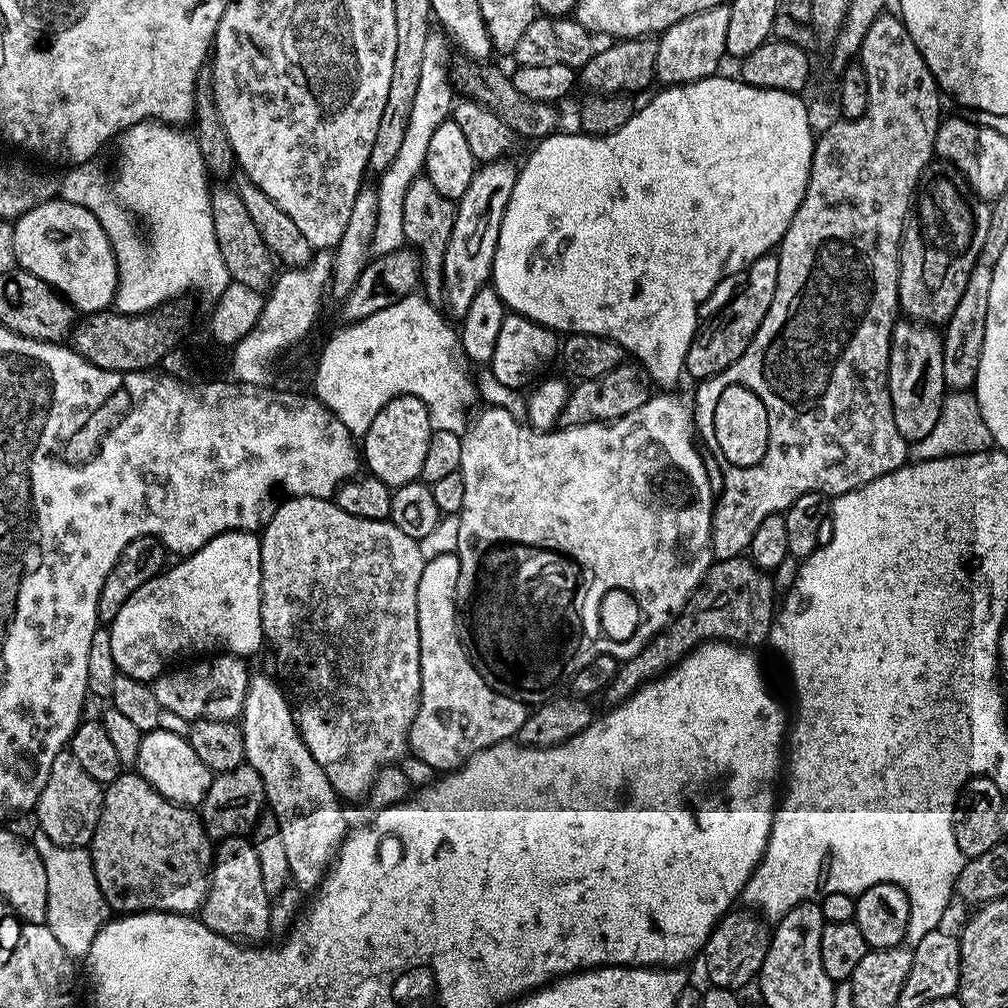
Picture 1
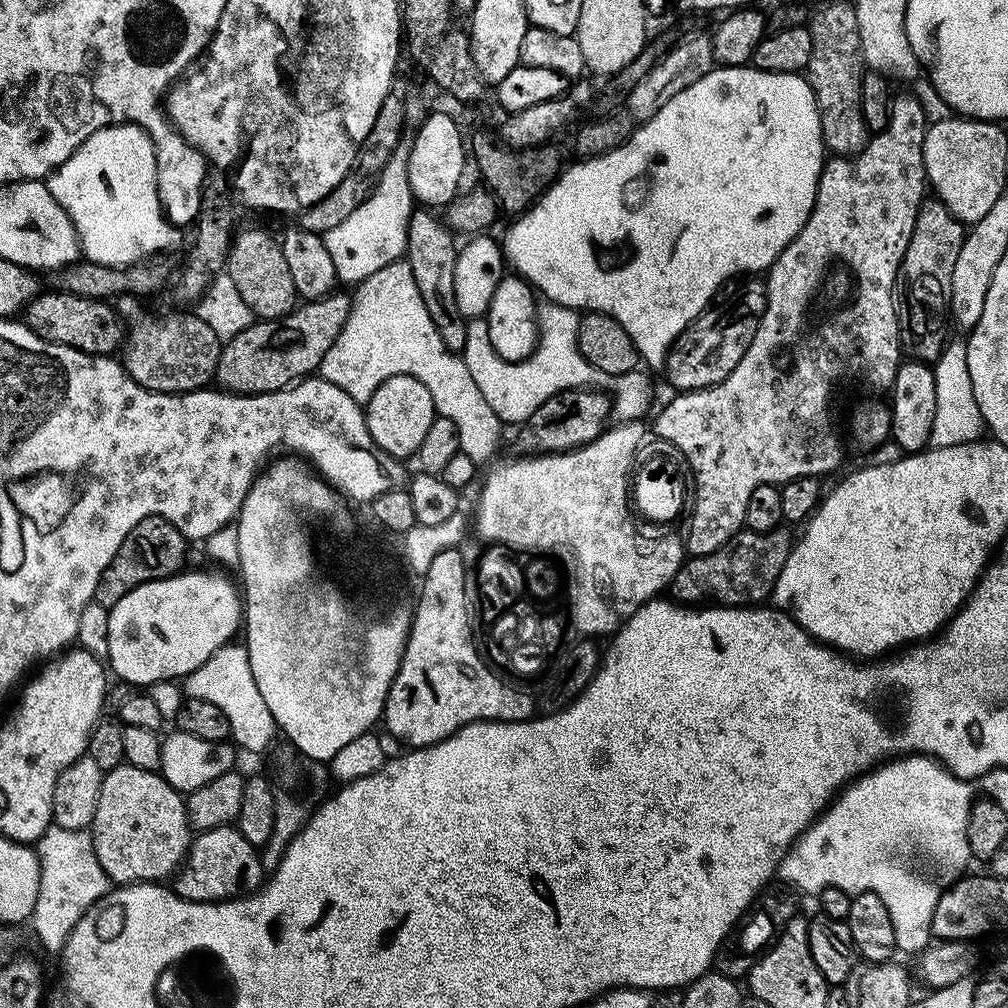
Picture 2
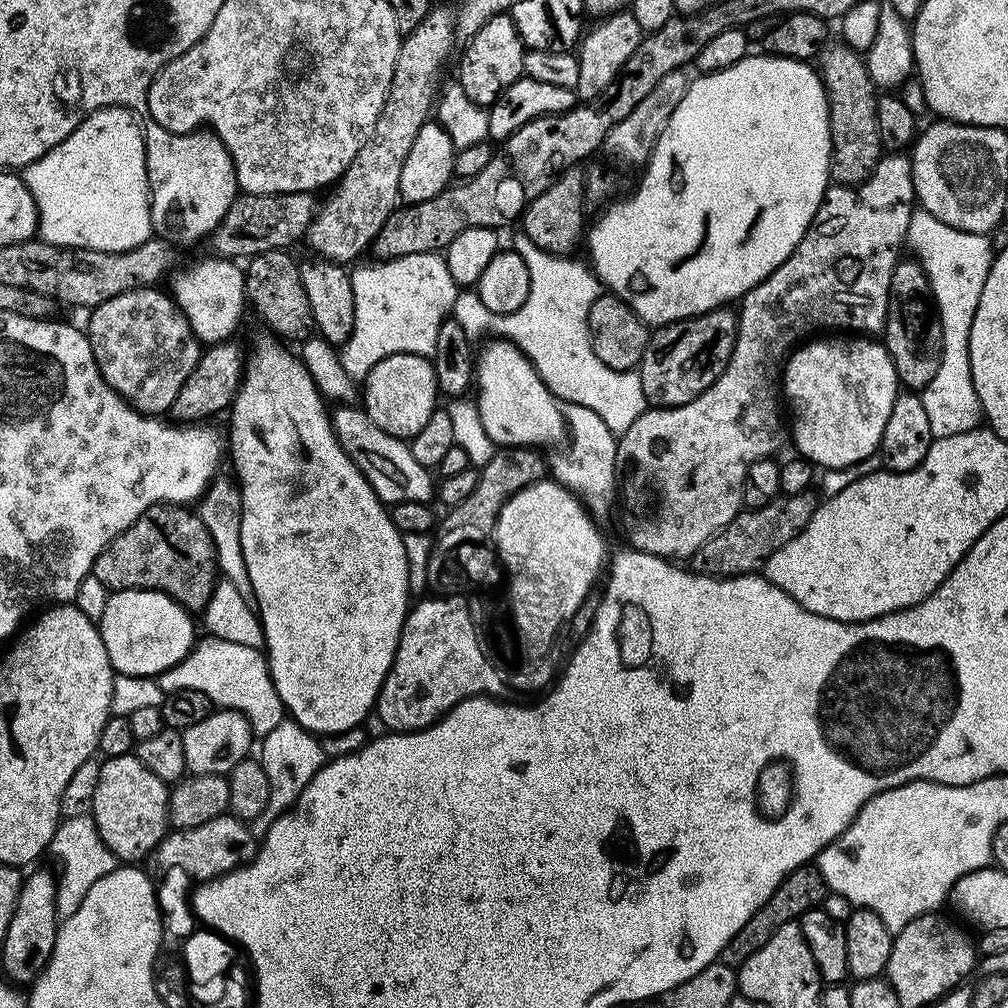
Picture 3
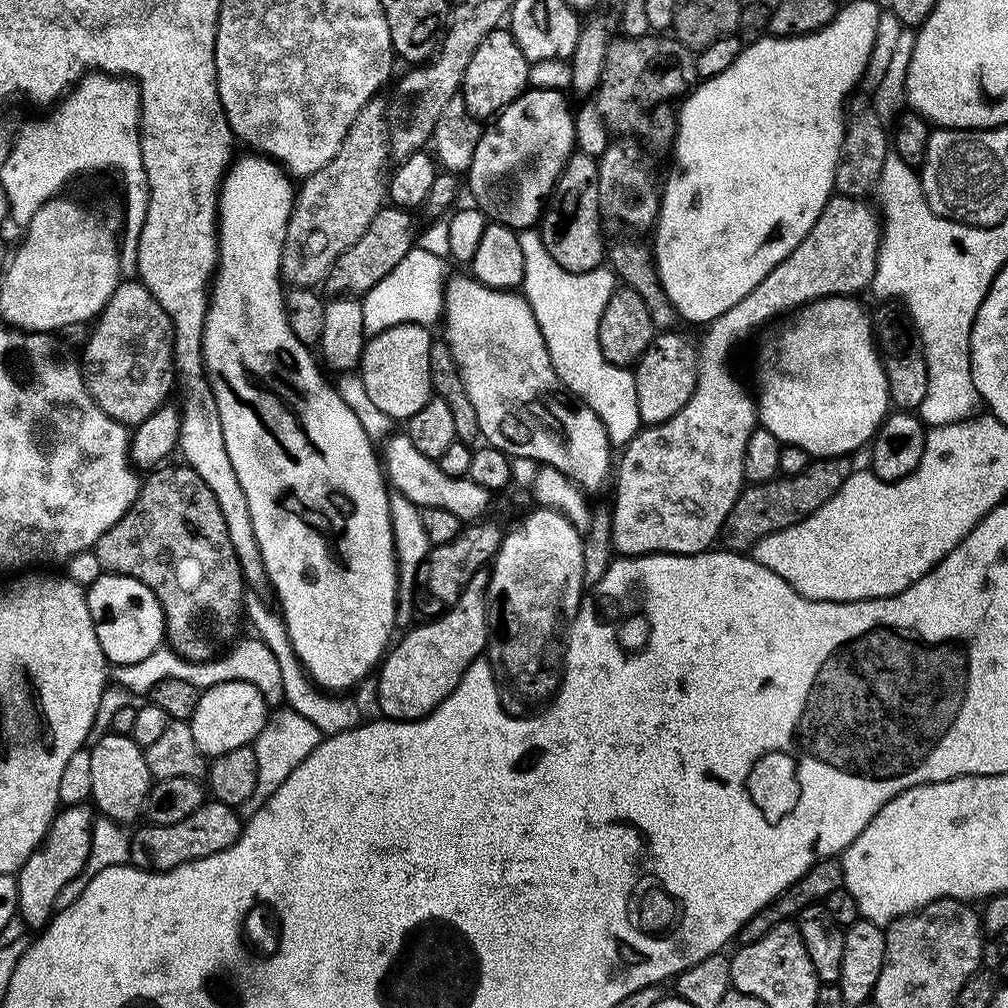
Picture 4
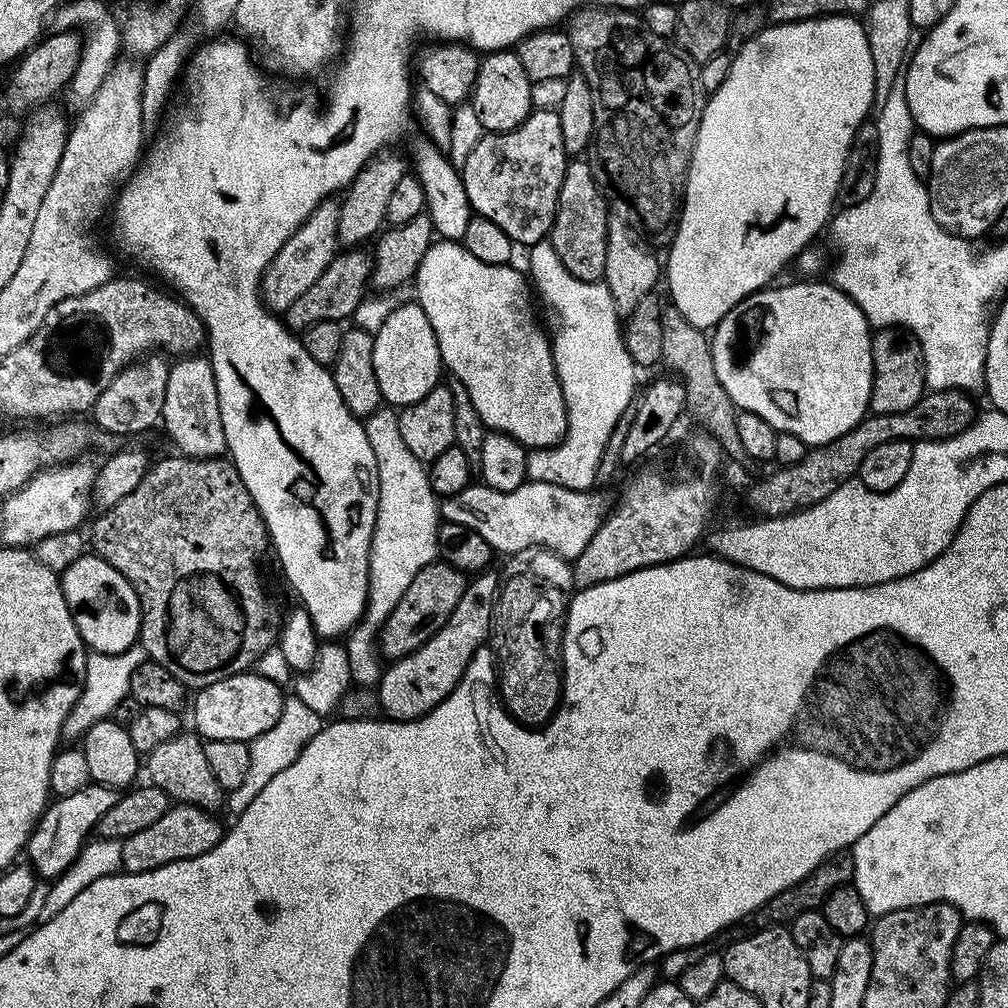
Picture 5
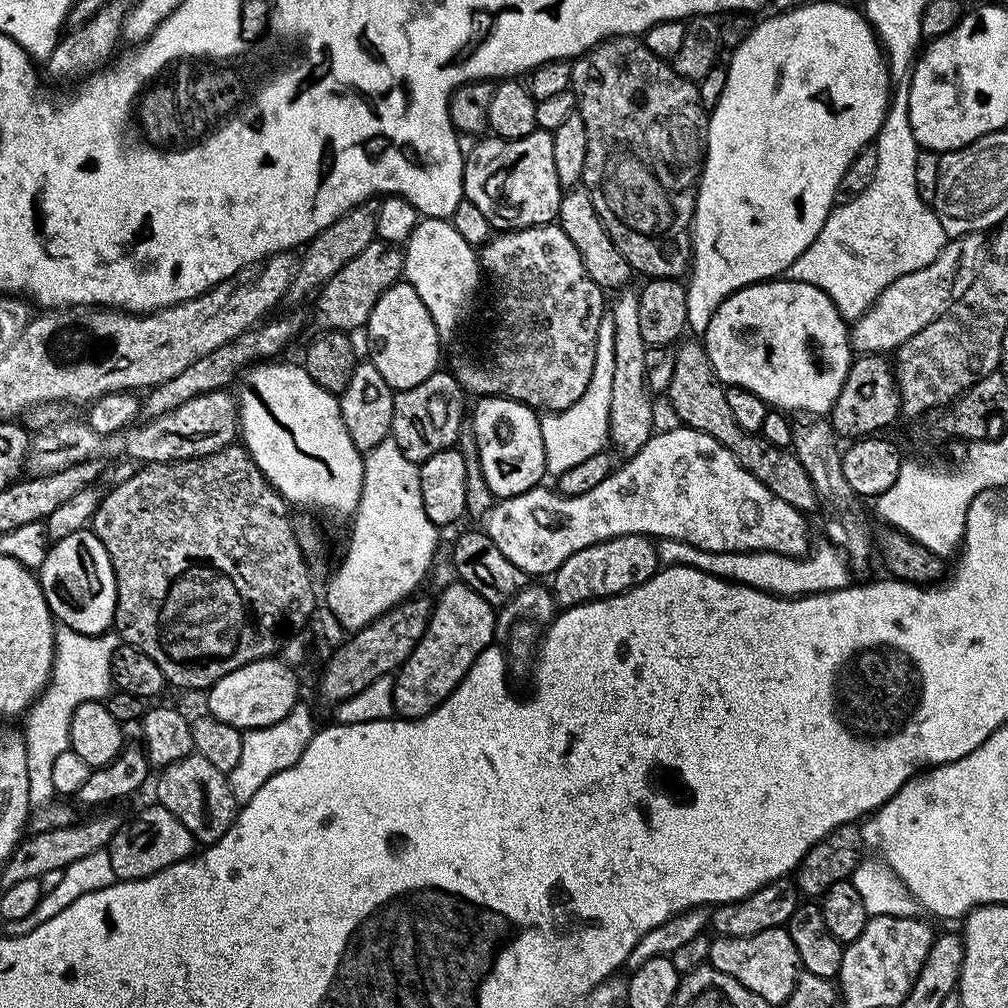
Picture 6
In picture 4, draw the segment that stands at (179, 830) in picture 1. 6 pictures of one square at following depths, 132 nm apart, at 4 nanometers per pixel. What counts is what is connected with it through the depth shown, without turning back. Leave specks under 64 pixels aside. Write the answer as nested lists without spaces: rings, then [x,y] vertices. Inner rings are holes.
[[[109,731],[107,735],[96,745],[93,743],[90,748],[92,768],[90,800],[101,817],[128,826],[131,825],[131,820],[136,820],[139,816],[141,819],[142,809],[145,807],[148,792],[152,789],[154,777],[146,766],[144,749],[133,742],[131,735],[120,736],[114,731]]]

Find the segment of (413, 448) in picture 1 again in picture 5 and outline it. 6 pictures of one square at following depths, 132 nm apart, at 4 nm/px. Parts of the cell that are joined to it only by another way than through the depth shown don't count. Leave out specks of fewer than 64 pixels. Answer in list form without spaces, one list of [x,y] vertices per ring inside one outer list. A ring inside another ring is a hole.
[[[404,302],[396,307],[374,334],[376,341],[372,365],[378,378],[380,395],[392,406],[418,402],[441,383],[442,361],[436,335],[419,303],[411,303]]]

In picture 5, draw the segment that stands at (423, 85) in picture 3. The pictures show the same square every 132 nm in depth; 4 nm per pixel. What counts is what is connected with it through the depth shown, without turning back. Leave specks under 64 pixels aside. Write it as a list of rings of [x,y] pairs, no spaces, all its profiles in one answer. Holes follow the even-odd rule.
[[[329,198],[312,211],[312,217],[303,224],[274,254],[260,281],[262,299],[269,309],[276,314],[287,313],[291,304],[322,275],[322,270],[330,266],[330,262],[338,255],[338,222],[340,205]]]

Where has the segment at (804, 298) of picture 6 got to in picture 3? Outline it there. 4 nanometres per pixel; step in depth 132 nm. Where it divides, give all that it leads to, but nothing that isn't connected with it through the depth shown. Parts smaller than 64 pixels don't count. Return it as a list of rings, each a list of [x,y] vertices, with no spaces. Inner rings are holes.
[[[816,338],[811,342],[804,342],[799,345],[789,355],[782,373],[782,392],[788,395],[788,404],[792,407],[792,424],[790,420],[790,440],[796,443],[796,448],[801,457],[811,460],[813,465],[824,468],[852,468],[855,464],[860,464],[863,460],[868,460],[873,455],[877,455],[880,439],[882,438],[882,430],[886,430],[886,422],[892,413],[892,407],[898,395],[898,381],[896,371],[894,370],[894,362],[890,358],[887,347],[882,343],[875,344],[872,338],[852,338],[847,344],[844,340],[824,340],[828,338]]]

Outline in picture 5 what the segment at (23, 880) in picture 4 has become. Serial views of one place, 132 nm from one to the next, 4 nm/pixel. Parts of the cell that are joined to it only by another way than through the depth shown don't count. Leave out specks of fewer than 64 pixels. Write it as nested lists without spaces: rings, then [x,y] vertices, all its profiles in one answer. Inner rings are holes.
[[[91,783],[74,794],[57,796],[49,803],[36,821],[36,827],[32,829],[26,845],[27,863],[41,881],[55,880],[72,865],[86,841],[99,829],[102,814],[115,806],[120,797],[121,793],[117,789]]]

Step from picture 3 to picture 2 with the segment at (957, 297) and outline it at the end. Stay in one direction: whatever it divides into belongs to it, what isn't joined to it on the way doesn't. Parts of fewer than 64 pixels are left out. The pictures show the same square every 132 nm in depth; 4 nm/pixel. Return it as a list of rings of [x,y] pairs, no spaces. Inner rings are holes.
[[[963,339],[945,343],[940,357],[932,368],[934,374],[934,430],[930,430],[929,445],[933,448],[962,446],[985,435],[986,425],[982,410],[974,398],[974,385],[970,383],[970,366],[968,365],[968,345]]]

